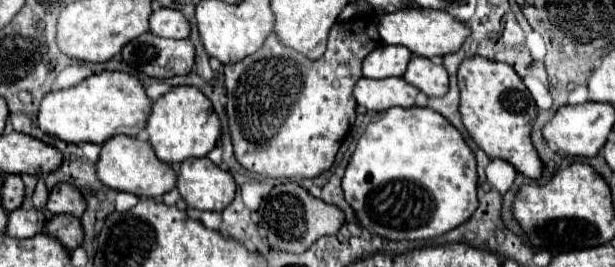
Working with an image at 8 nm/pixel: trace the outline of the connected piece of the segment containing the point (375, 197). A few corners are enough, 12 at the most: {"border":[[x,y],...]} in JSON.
{"border":[[427,106],[379,112],[343,190],[361,226],[437,238],[479,206]]}

